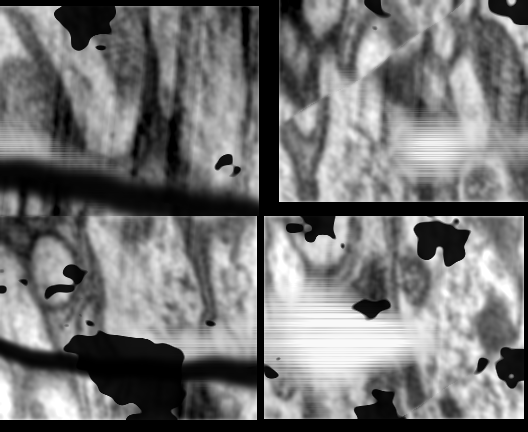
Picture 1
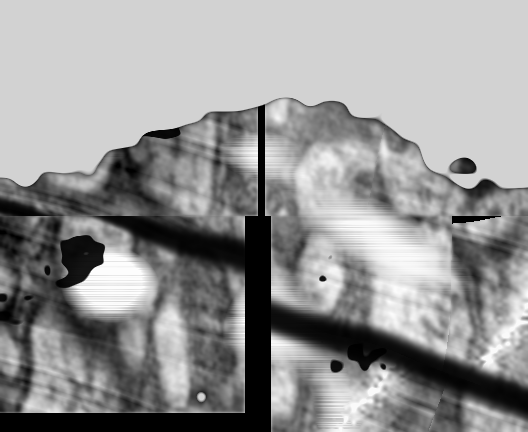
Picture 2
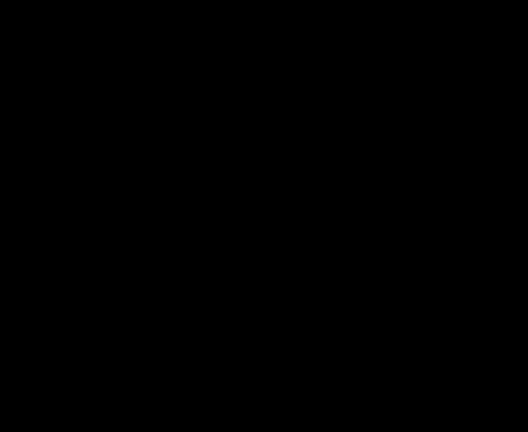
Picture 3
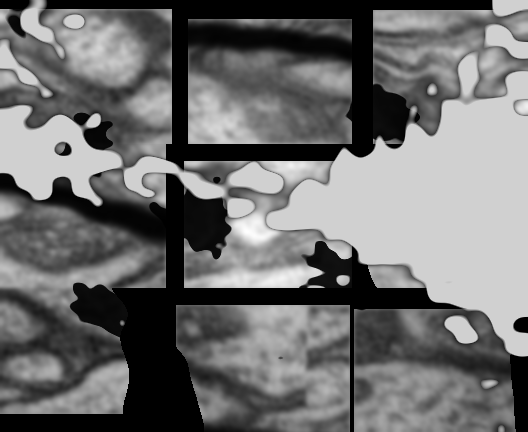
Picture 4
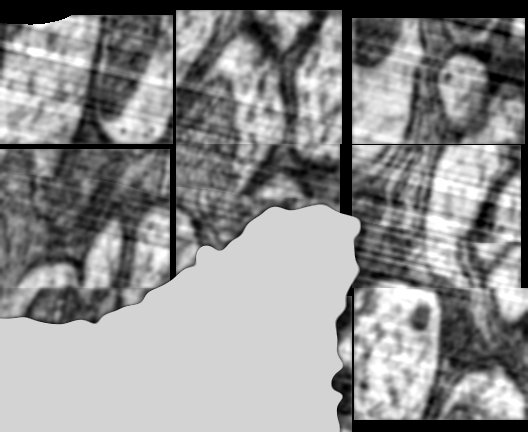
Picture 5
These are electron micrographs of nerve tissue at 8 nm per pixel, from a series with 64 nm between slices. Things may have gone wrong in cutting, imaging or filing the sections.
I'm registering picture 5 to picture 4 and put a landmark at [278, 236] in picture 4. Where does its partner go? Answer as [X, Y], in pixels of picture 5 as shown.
[437, 95]

